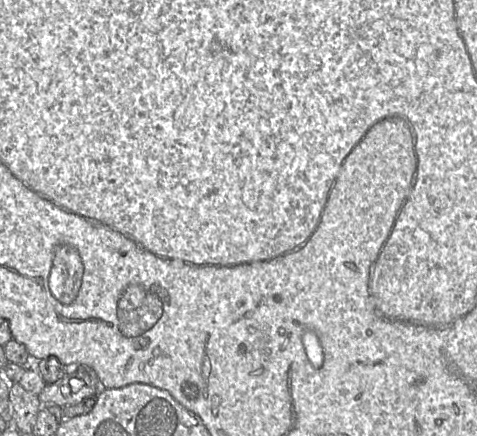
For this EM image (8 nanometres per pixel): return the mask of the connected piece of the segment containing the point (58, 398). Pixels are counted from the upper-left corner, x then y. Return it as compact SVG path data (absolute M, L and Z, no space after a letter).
M65 375L53 384L46 385L38 395L38 399L43 406L58 405L65 407L78 404L86 398L97 397L102 391L106 390L101 381L101 386L91 387L86 384L78 375Z

